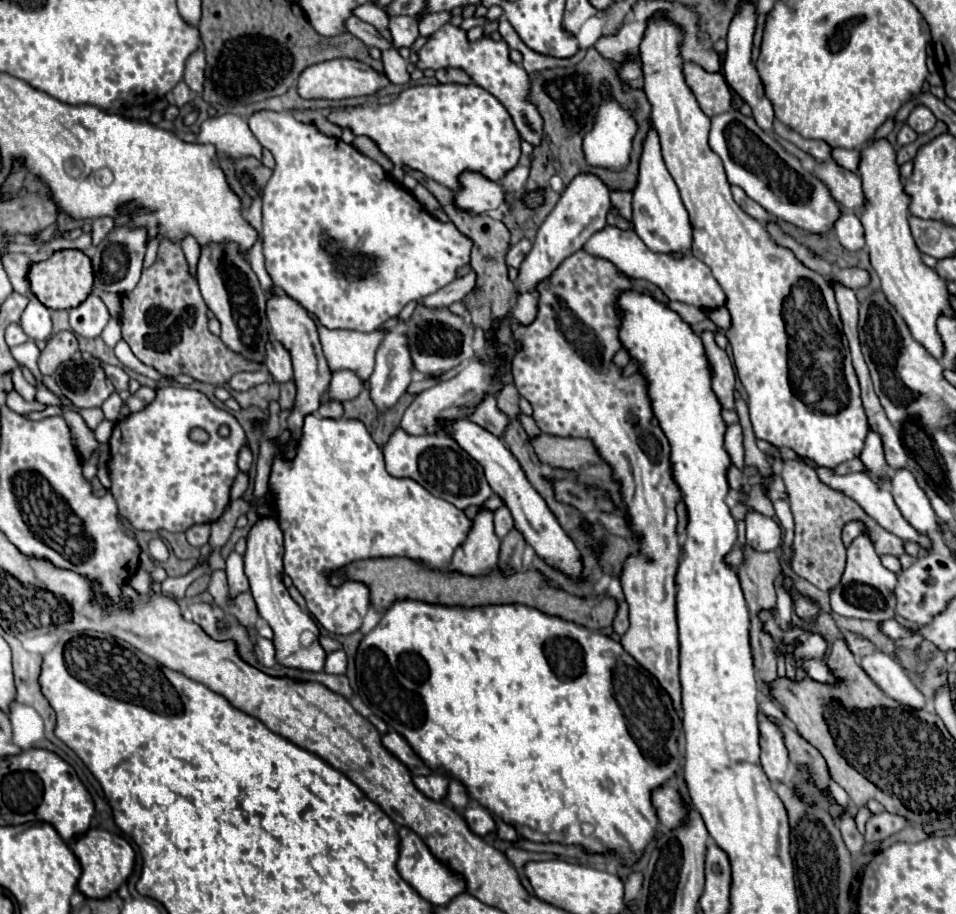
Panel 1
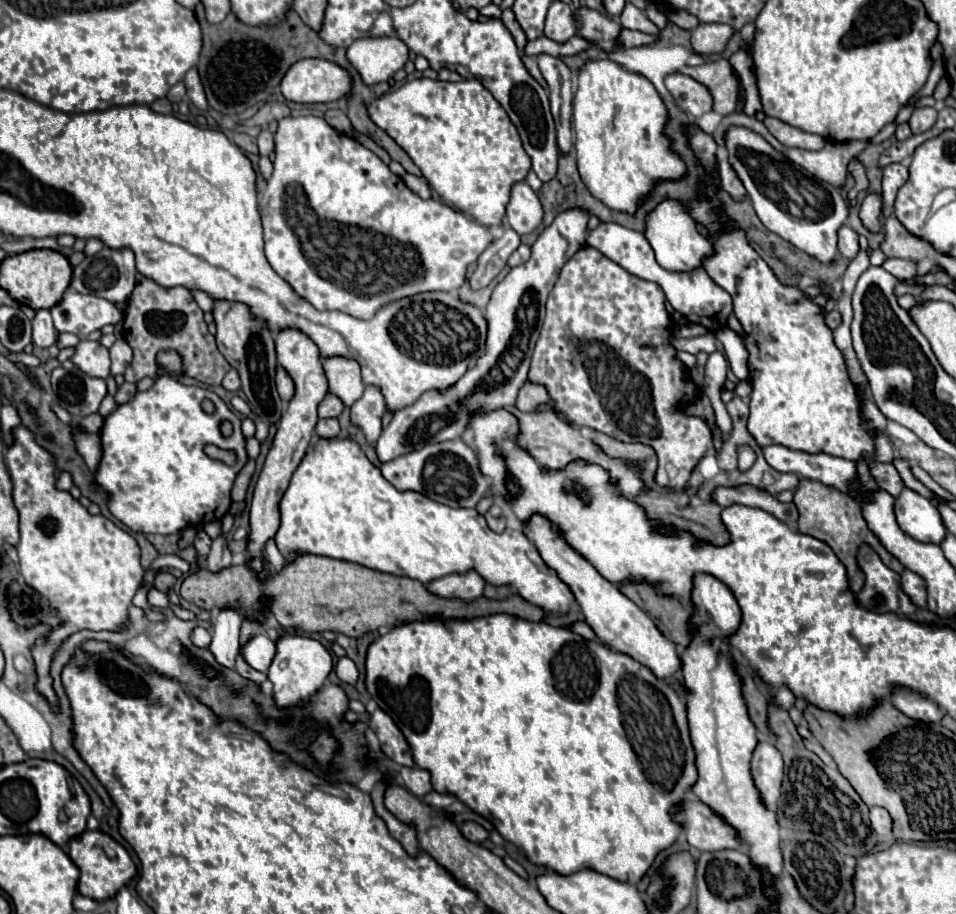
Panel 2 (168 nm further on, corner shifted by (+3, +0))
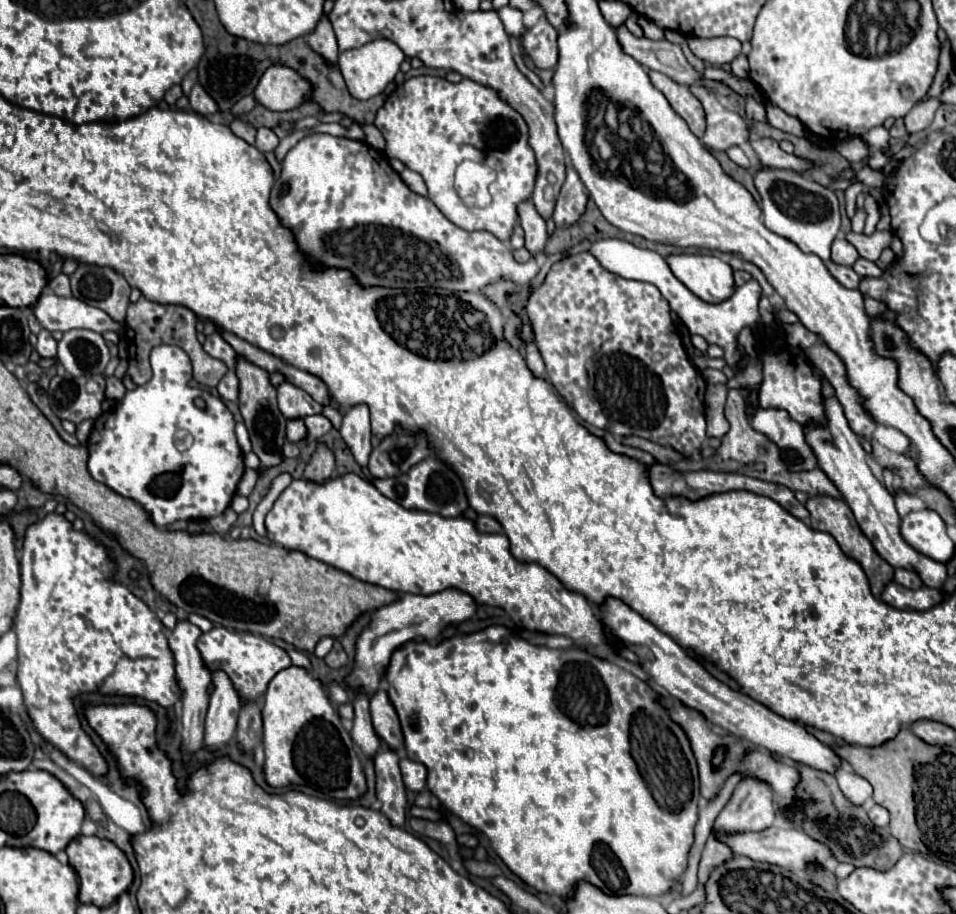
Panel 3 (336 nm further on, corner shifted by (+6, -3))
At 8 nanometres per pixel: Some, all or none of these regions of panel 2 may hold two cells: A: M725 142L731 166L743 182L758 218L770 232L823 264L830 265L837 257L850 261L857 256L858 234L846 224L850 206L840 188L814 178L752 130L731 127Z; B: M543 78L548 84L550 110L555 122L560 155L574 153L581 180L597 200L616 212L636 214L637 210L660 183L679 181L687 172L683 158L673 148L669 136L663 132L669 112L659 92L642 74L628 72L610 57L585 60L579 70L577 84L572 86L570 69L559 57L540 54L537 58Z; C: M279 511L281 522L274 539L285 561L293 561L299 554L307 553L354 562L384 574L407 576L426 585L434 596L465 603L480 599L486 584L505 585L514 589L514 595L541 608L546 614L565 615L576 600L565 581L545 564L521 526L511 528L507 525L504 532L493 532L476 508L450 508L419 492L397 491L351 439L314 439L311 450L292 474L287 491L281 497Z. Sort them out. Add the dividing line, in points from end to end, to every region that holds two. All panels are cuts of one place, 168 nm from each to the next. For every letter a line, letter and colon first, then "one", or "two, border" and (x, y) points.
A: two, border (845, 222), (837, 231), (837, 251), (840, 256)
B: two, border (574, 86), (570, 116), (574, 152)
C: two, border (486, 583), (473, 569), (469, 569), (465, 573), (455, 572), (437, 577), (425, 584)

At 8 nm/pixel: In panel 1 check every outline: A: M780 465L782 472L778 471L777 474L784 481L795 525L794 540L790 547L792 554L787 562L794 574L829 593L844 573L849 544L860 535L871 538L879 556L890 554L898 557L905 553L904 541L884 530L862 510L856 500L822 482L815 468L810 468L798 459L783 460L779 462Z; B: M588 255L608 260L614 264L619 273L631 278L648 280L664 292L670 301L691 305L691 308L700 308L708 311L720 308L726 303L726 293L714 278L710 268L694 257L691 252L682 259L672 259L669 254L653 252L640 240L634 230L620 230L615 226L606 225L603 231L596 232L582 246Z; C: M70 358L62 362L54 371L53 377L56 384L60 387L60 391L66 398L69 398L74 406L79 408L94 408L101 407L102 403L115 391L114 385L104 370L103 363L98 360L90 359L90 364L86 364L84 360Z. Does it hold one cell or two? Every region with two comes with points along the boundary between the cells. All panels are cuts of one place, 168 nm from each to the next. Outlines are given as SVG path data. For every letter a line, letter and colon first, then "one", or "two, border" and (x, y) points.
A: two, border (867, 534), (859, 519), (851, 519), (840, 533), (846, 548)
B: one
C: one

